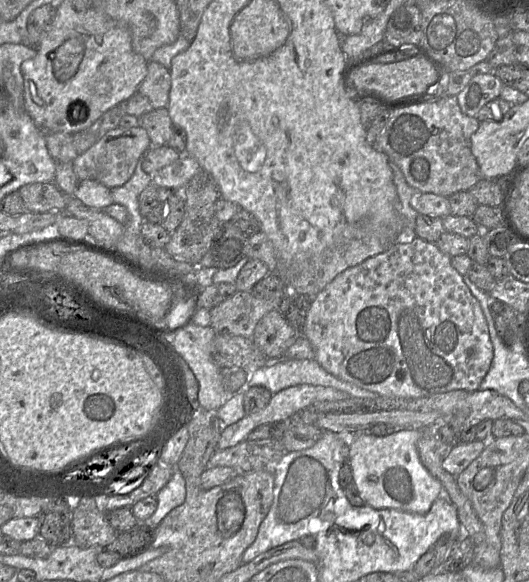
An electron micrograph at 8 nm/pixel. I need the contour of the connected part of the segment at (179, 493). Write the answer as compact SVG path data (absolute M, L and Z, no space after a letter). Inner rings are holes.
M173 468L173 474L167 484L155 495L157 509L144 522L140 522L150 529L156 529L162 519L174 508L183 504L186 498L185 479L181 472Z

